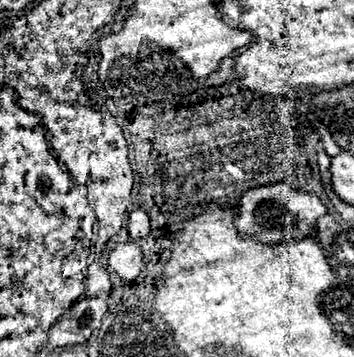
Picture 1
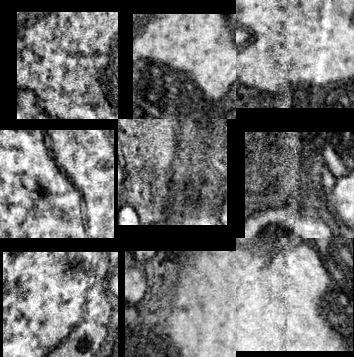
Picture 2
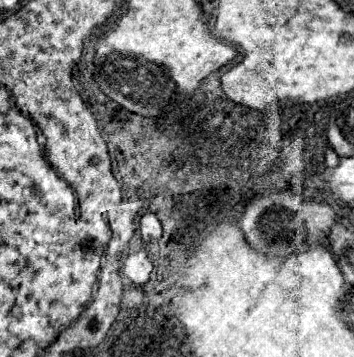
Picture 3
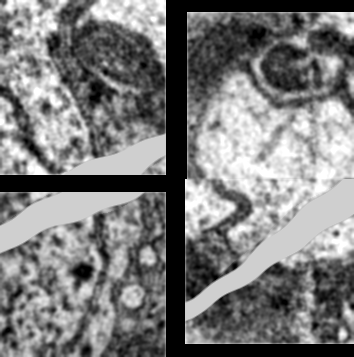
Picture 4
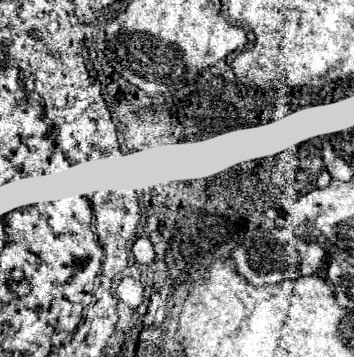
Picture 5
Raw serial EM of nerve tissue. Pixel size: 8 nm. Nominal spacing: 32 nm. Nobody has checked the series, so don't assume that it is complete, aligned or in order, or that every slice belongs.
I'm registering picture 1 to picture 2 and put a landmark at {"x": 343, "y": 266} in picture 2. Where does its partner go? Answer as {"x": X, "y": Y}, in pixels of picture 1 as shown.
{"x": 347, "y": 263}

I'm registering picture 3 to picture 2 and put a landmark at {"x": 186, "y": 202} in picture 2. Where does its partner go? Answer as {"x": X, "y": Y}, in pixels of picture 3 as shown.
{"x": 208, "y": 208}

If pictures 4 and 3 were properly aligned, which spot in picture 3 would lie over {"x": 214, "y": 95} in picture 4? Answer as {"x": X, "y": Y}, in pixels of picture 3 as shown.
{"x": 203, "y": 255}

